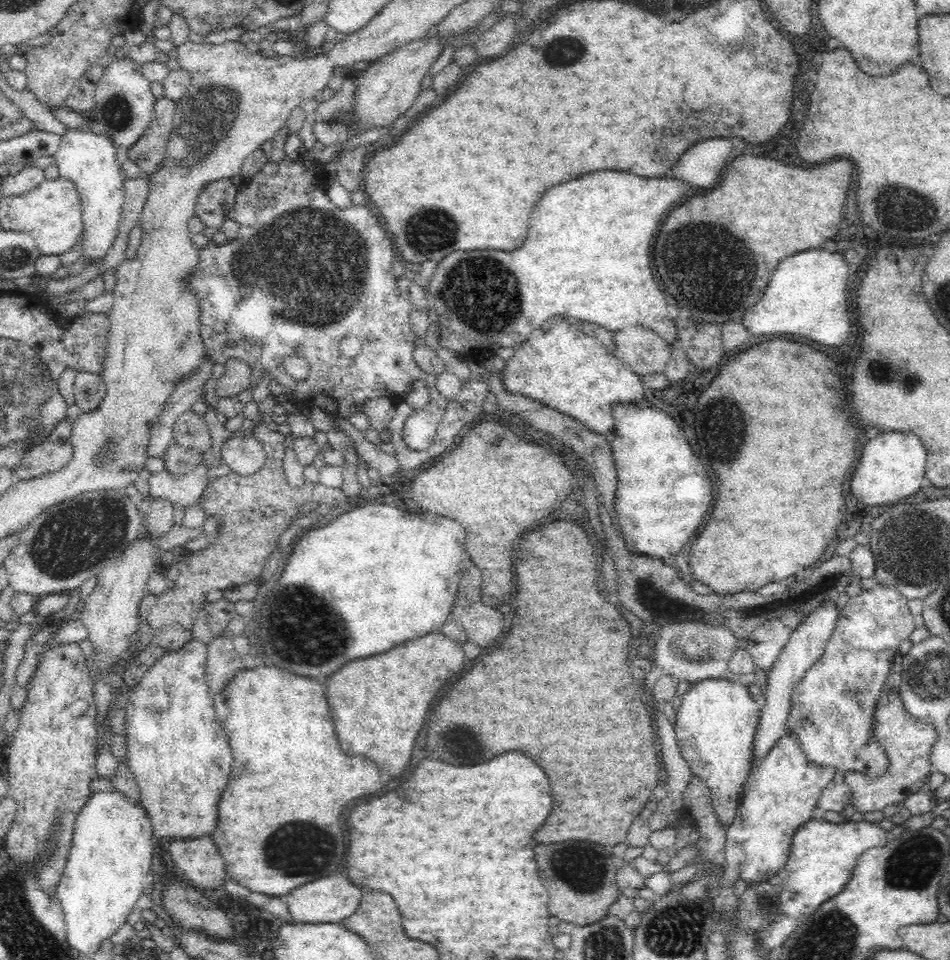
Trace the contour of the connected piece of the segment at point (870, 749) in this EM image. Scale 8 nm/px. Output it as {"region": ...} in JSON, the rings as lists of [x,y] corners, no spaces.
{"region":[[[880,583],[874,584],[870,589],[862,589],[858,595],[850,597],[839,613],[836,628],[828,639],[824,654],[793,686],[791,707],[787,718],[787,728],[798,737],[804,757],[814,765],[836,771],[836,776],[821,794],[817,803],[818,809],[835,813],[842,812],[847,805],[851,804],[851,790],[844,780],[848,772],[876,779],[889,770],[888,756],[875,740],[872,720],[874,720],[876,702],[882,694],[894,655],[899,652],[899,645],[909,638],[916,628],[914,617],[908,609],[908,598],[894,587],[880,585]]]}

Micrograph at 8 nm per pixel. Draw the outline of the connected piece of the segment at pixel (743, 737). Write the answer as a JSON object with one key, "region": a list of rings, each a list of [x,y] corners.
{"region":[[[722,676],[716,679],[708,678],[694,684],[690,683],[688,691],[681,696],[681,705],[676,707],[676,724],[674,728],[676,741],[678,747],[680,748],[681,756],[687,763],[687,766],[690,768],[691,773],[694,773],[694,775],[698,775],[698,778],[706,783],[706,786],[709,788],[710,793],[712,793],[712,807],[714,807],[714,811],[716,811],[715,816],[723,826],[729,825],[735,819],[738,806],[740,805],[744,783],[753,772],[753,760],[750,759],[752,759],[754,755],[754,740],[756,739],[758,731],[758,727],[756,726],[758,726],[758,722],[760,722],[762,709],[761,705],[753,699],[750,693],[748,693],[747,687],[748,686],[744,686],[739,682],[730,681],[728,678],[726,678],[726,676]]]}

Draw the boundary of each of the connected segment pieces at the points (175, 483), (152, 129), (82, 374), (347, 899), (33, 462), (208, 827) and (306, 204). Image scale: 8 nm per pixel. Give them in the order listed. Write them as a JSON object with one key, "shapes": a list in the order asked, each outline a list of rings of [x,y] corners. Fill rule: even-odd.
{"shapes":[[[[200,463],[191,471],[172,475],[168,471],[151,474],[149,477],[149,496],[164,498],[173,502],[174,508],[190,508],[202,496],[207,486],[207,463]]],[[[166,97],[156,99],[153,117],[149,127],[140,138],[128,148],[126,156],[134,161],[146,174],[156,172],[163,163],[169,134],[173,129],[176,105]]],[[[78,371],[73,387],[75,405],[82,413],[90,413],[98,409],[107,394],[104,379],[101,375],[92,372]]],[[[326,876],[302,884],[290,891],[286,896],[281,896],[288,905],[288,911],[295,922],[320,924],[324,922],[339,923],[344,918],[352,916],[360,904],[365,892],[358,885],[354,885],[346,876]]],[[[65,418],[56,424],[44,444],[33,445],[14,468],[17,479],[31,479],[35,476],[61,469],[73,457],[73,446],[70,440],[72,422]]],[[[190,640],[182,648],[161,656],[138,684],[130,688],[125,706],[126,760],[140,789],[139,803],[152,822],[153,836],[165,842],[167,858],[175,871],[198,889],[213,888],[219,892],[229,877],[224,859],[210,835],[218,818],[218,800],[230,778],[232,752],[209,696],[206,661],[207,645]]],[[[285,156],[278,162],[272,163],[268,160],[262,165],[262,168],[254,173],[251,177],[243,178],[243,183],[238,186],[238,192],[235,198],[235,205],[232,210],[227,212],[227,218],[240,223],[240,232],[236,236],[236,241],[230,241],[218,245],[214,241],[210,241],[207,246],[198,249],[198,266],[194,268],[192,274],[188,274],[184,278],[184,283],[188,285],[188,291],[198,299],[198,307],[200,307],[200,336],[204,340],[205,356],[209,360],[213,360],[213,369],[211,370],[208,380],[205,382],[204,397],[208,401],[208,405],[213,407],[218,412],[221,412],[227,418],[236,416],[243,412],[243,408],[253,400],[252,391],[264,376],[273,381],[274,387],[284,394],[294,394],[298,403],[309,405],[310,407],[319,407],[324,413],[331,416],[348,419],[349,416],[358,412],[364,413],[364,404],[369,399],[379,397],[399,398],[405,394],[405,389],[408,384],[414,380],[421,379],[427,385],[430,393],[430,400],[427,404],[413,411],[404,422],[402,428],[402,439],[405,445],[412,450],[426,450],[436,438],[437,428],[445,414],[446,405],[448,404],[445,396],[440,394],[436,388],[437,375],[424,372],[416,362],[414,362],[413,350],[416,342],[416,334],[412,332],[410,324],[410,300],[408,292],[401,292],[397,287],[397,277],[393,274],[393,262],[396,260],[394,252],[392,252],[390,244],[390,234],[384,231],[376,221],[376,216],[364,205],[352,205],[350,208],[340,209],[336,207],[330,198],[326,196],[323,167],[307,168],[302,157],[298,159],[290,159]],[[356,337],[360,342],[360,352],[356,356],[352,356],[352,350],[348,350],[348,354],[338,347],[343,338]],[[286,355],[302,356],[310,361],[310,374],[306,380],[294,380],[283,368],[282,359]],[[229,358],[237,358],[248,363],[251,370],[250,386],[240,392],[237,396],[229,400],[215,399],[214,391],[215,384],[224,372],[226,361]]]]}

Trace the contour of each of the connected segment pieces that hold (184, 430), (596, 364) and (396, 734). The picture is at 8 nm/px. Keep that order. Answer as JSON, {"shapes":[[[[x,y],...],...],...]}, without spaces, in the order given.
{"shapes":[[[[192,410],[177,416],[173,424],[173,439],[186,450],[210,452],[212,449],[212,437],[204,415]]],[[[552,322],[548,326],[552,328],[544,328],[515,347],[514,355],[506,362],[506,368],[502,372],[504,387],[511,394],[522,394],[534,400],[540,400],[542,404],[579,420],[598,434],[611,436],[614,429],[612,405],[626,404],[626,402],[635,405],[642,402],[644,400],[642,376],[608,352],[608,349],[596,337],[586,335],[568,322]]],[[[434,632],[384,654],[348,662],[328,676],[324,682],[326,699],[340,750],[344,754],[364,754],[374,760],[384,780],[386,776],[390,780],[404,774],[434,696],[462,670],[464,658],[462,648],[454,640]]]]}

